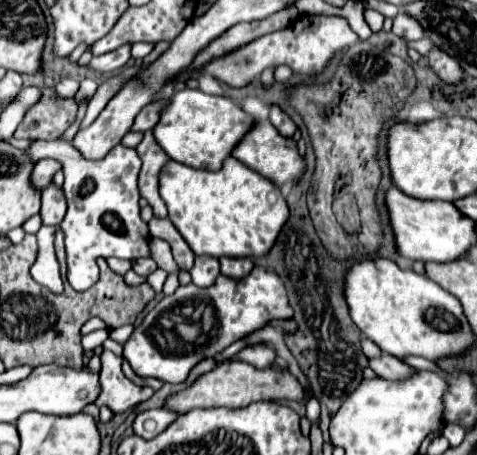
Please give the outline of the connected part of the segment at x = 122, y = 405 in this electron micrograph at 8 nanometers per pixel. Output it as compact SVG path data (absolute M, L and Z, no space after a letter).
M110 350L102 352L102 370L100 370L100 382L102 392L100 398L96 398L96 406L108 406L114 414L126 412L132 406L148 400L154 390L148 386L136 386L130 382L122 372L122 356L116 356Z

